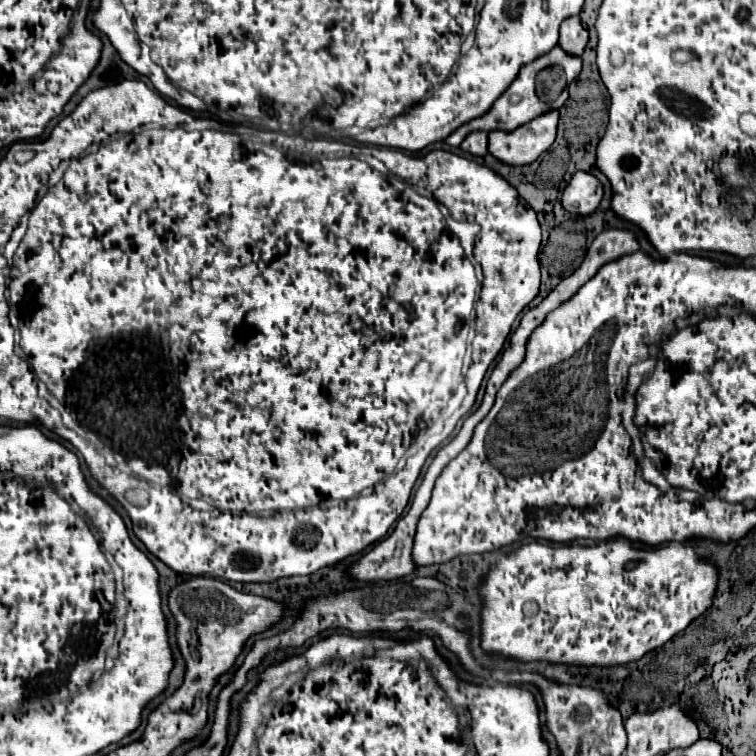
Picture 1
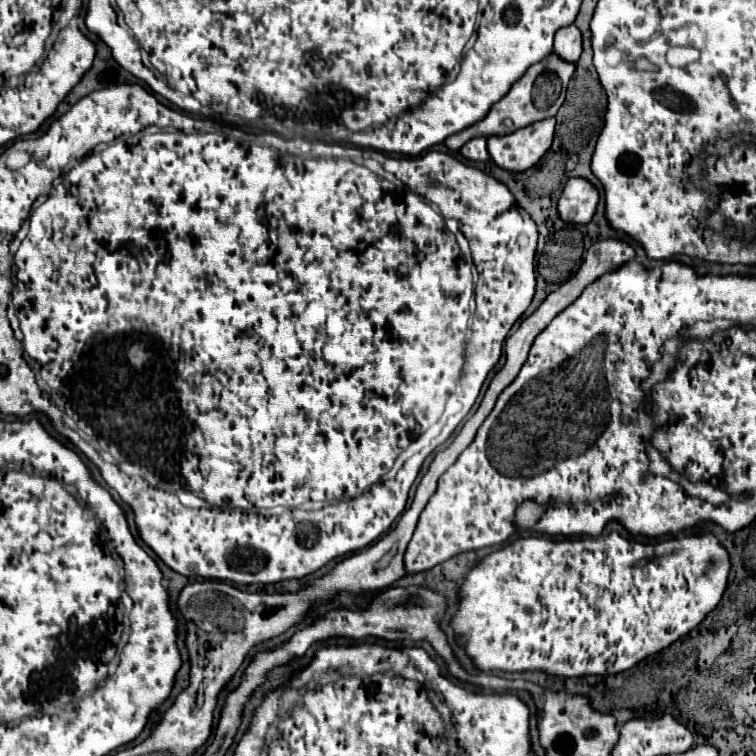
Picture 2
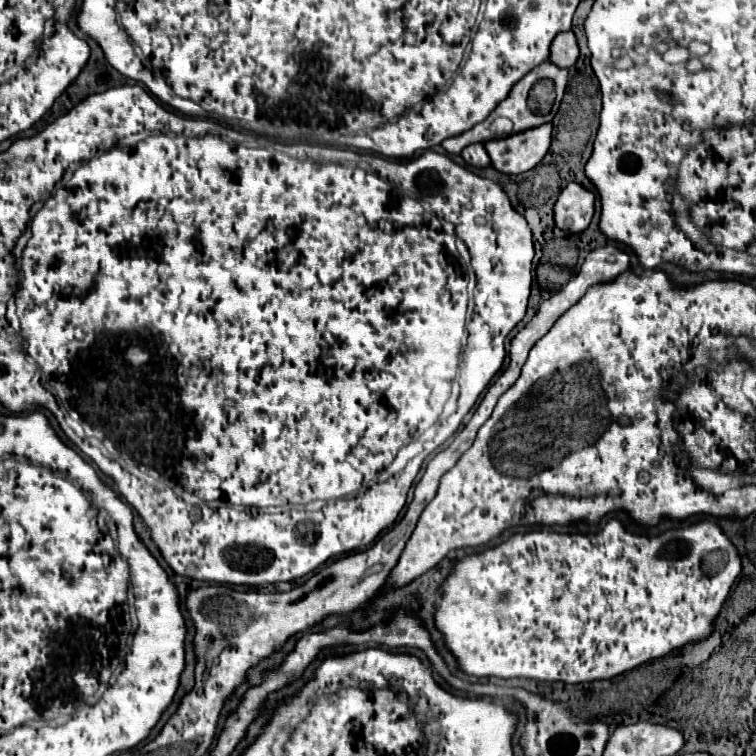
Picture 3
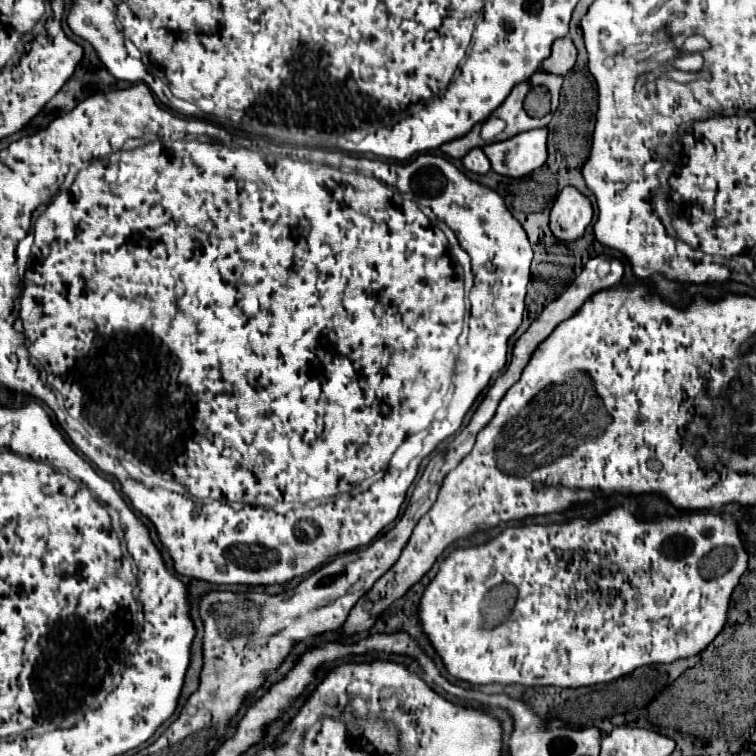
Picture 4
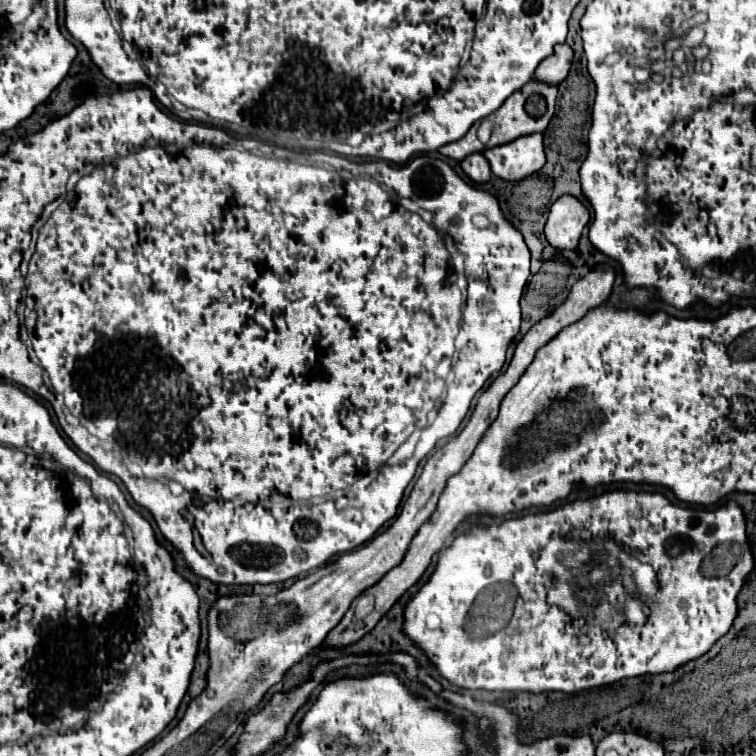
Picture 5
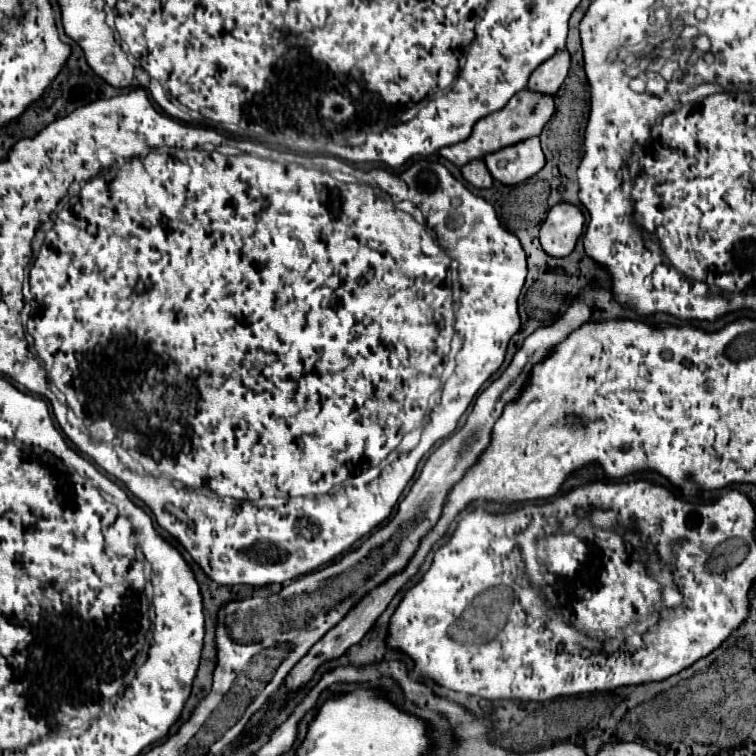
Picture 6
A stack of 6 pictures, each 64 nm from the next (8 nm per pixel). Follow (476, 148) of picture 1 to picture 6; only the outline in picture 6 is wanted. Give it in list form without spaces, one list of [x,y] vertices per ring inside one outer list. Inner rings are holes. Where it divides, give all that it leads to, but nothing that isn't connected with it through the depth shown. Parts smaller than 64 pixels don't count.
[[[470,160],[468,164],[462,166],[462,176],[476,188],[490,188],[492,186],[492,176],[484,164],[484,160]]]

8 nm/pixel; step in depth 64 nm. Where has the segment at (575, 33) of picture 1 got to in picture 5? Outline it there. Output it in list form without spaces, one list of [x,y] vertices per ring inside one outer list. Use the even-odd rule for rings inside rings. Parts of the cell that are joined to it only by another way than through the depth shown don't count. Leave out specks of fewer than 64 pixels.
[[[558,44],[554,48],[554,54],[550,58],[542,60],[542,64],[536,68],[534,78],[558,86],[566,78],[572,58],[574,58],[574,50],[568,44]]]

